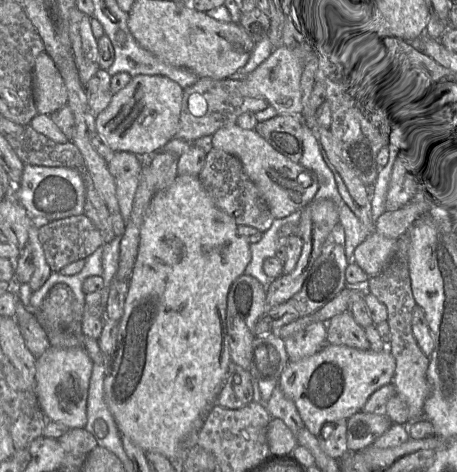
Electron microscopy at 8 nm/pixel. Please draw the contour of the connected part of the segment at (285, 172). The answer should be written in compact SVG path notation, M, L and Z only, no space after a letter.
M237 124L227 125L212 136L213 148L222 150L238 158L250 180L263 194L275 219L289 216L311 203L318 191L317 175L279 153L254 129L243 129Z

